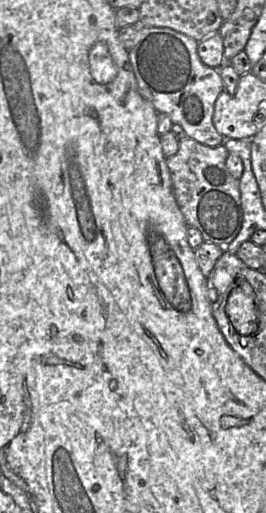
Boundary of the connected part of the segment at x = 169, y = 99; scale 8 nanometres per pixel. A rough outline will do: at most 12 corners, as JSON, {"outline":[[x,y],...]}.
{"outline":[[139,25],[129,59],[139,92],[187,137],[224,144],[224,91],[198,42]]}

